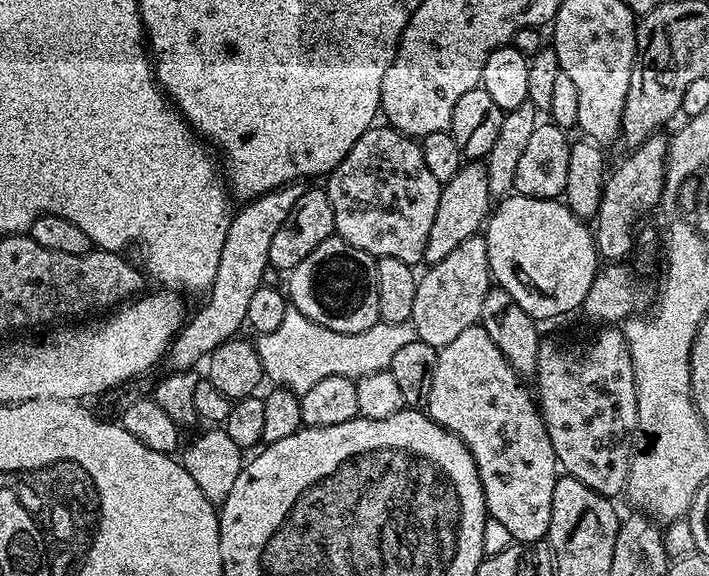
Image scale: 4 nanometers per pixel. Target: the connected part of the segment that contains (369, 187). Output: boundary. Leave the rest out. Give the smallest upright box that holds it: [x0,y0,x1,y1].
[326,126,442,266]

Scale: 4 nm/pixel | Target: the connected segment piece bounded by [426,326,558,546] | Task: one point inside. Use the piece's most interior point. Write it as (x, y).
(476, 394)

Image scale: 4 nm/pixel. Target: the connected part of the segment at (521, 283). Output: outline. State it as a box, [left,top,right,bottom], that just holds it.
[486,194,598,322]

